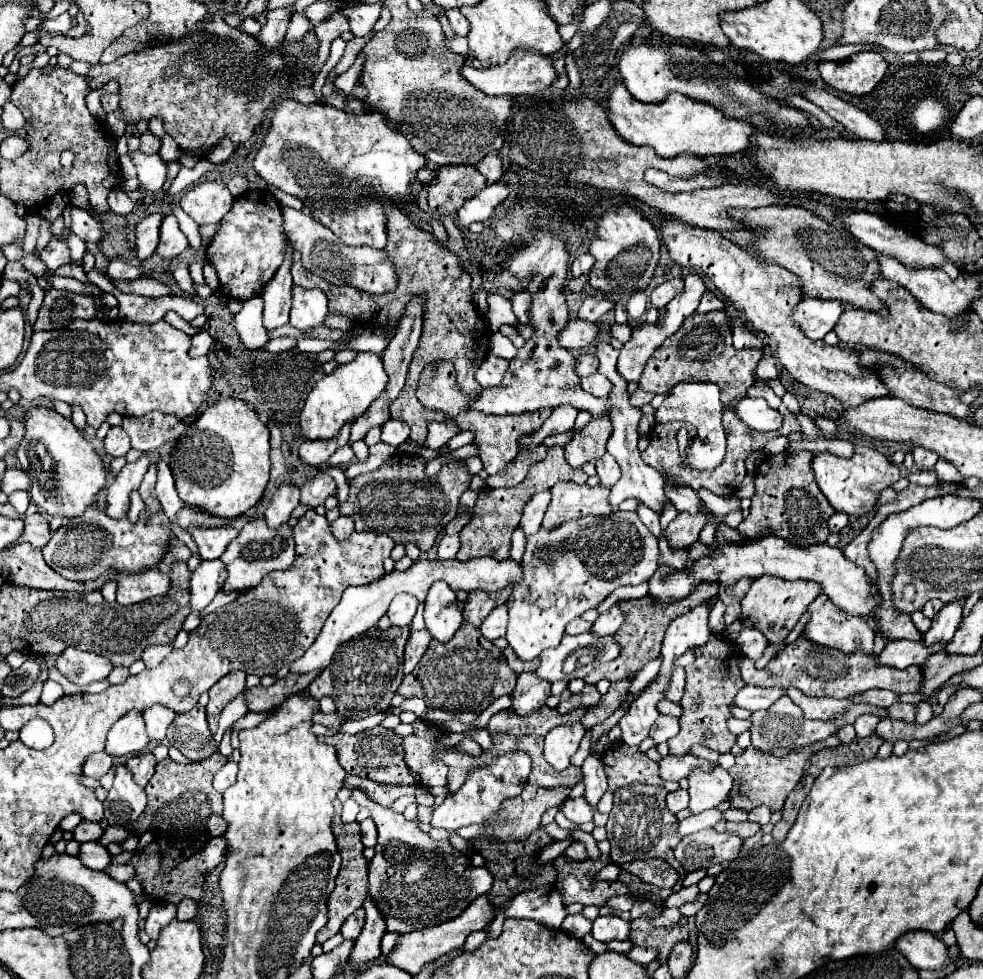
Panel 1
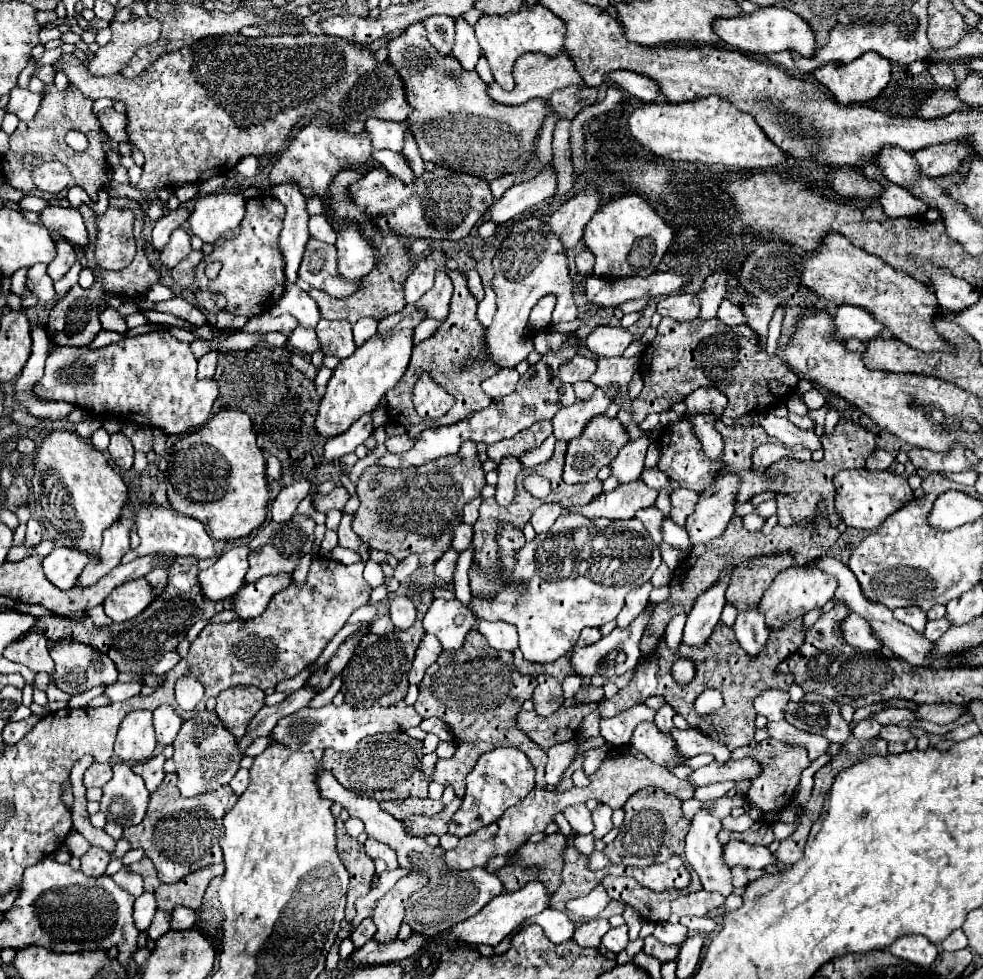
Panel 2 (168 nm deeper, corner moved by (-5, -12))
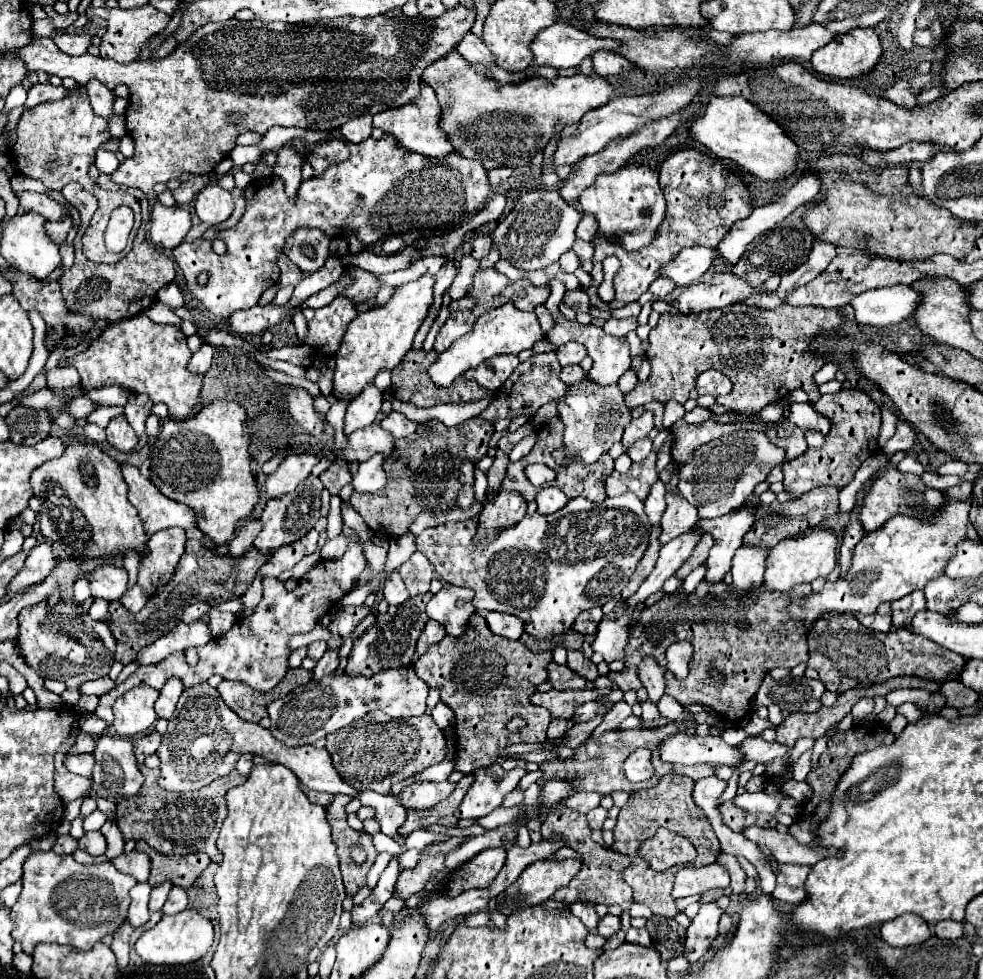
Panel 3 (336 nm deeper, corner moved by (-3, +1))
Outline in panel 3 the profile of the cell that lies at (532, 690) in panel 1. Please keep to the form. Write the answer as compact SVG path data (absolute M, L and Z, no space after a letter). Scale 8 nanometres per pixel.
M556 662L548 664L548 682L554 690L568 690L568 688L580 688L580 690L592 690L594 682L588 682L580 676L576 676L568 666L558 666Z

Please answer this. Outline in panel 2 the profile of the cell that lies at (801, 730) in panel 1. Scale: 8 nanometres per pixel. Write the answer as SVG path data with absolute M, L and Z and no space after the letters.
M884 709L880 713L874 715L874 719L878 719L878 723L882 725L898 725L898 723L904 723L904 721L916 721L916 713L910 711L910 709Z

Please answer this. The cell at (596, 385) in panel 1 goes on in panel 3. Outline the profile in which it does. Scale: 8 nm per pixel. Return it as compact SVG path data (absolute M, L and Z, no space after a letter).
M566 366L566 368L562 368L560 378L562 378L568 386L572 386L572 384L576 384L576 382L582 382L582 380L586 378L586 372L584 372L580 366Z

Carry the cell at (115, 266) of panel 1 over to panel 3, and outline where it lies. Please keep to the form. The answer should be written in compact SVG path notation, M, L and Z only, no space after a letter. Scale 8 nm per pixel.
M170 282L170 284L162 287L157 293L157 299L163 302L166 306L170 306L172 310L184 304L182 292L180 292L180 288L178 288L176 282Z

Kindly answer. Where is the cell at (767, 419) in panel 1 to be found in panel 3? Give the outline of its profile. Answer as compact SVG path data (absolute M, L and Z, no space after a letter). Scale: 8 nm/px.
M808 402L806 404L790 404L788 416L784 416L784 420L798 426L802 432L816 430L820 434L828 434L828 430L830 430L828 418L824 418L822 414L812 410L812 406Z

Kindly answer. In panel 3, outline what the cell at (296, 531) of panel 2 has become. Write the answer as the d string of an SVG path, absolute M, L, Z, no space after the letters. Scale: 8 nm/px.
M308 476L292 494L286 494L282 498L276 500L268 500L264 510L262 510L262 532L258 534L254 548L258 548L260 552L270 552L270 550L278 550L282 546L288 546L296 540L300 540L302 536L306 536L314 524L320 518L320 490L322 490L322 482L316 476Z

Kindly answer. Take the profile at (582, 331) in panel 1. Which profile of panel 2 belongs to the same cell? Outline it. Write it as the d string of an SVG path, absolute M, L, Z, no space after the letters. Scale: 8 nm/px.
M596 327L586 339L586 351L598 357L618 357L632 343L632 333L624 327Z

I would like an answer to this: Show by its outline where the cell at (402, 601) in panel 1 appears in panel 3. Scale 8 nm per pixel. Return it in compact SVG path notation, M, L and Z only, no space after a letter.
M394 570L386 580L384 580L384 600L388 604L394 604L394 606L400 606L404 604L406 600L410 598L400 574Z

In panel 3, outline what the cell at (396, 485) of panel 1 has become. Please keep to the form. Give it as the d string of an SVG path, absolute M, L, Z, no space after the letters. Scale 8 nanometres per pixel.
M470 418L458 426L446 428L442 422L428 422L432 436L428 438L402 438L398 440L396 454L384 464L388 482L376 494L354 492L350 504L364 518L370 530L384 534L386 538L396 538L410 532L410 524L418 514L444 514L456 506L456 496L462 482L456 478L462 462L470 460L476 464L488 452L488 442L494 432L492 424L482 418Z

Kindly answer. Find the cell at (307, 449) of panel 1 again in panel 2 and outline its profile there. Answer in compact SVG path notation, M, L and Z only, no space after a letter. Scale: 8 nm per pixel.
M366 413L362 415L356 423L352 423L352 427L348 431L344 431L338 437L332 437L326 445L324 445L324 459L326 461L338 461L342 455L346 453L354 453L354 449L358 445L362 445L374 431L372 425L372 415Z

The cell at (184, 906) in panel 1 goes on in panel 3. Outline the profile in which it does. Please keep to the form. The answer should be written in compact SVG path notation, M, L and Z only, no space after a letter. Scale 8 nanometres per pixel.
M172 888L170 894L168 894L168 900L164 904L164 914L176 914L176 912L182 912L186 910L188 906L188 896L182 888Z

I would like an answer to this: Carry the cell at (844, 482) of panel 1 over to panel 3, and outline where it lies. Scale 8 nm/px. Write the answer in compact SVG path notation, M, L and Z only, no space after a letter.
M892 466L884 468L872 482L870 490L864 494L864 504L860 508L860 524L864 526L866 532L878 530L888 518L896 514L906 514L914 518L930 518L944 502L944 496L940 490L926 488L916 474L904 474Z

